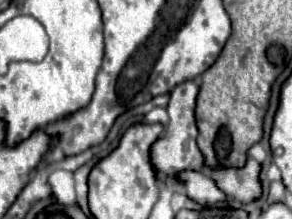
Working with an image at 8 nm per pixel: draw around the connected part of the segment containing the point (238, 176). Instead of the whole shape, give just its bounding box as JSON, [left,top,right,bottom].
[210,157,262,203]

